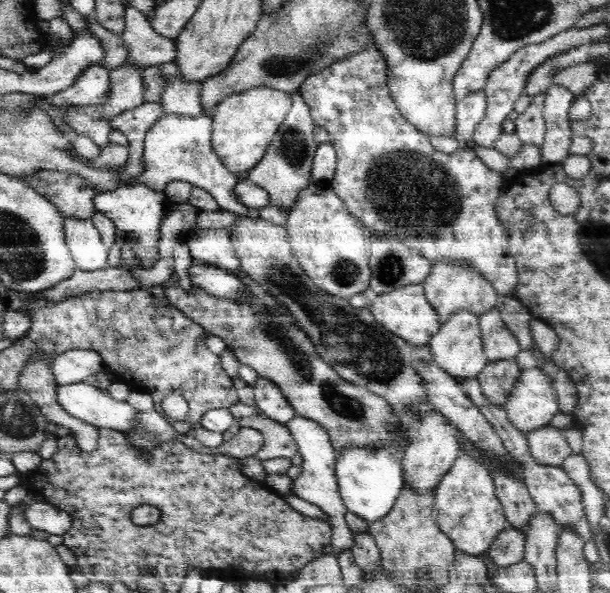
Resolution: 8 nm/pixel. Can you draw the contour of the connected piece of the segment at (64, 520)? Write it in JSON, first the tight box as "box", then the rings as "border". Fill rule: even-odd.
{"box":[24,501,72,536],"border":[[[27,501],[24,513],[31,528],[41,529],[53,535],[63,536],[72,527],[71,517],[46,501]]]}

